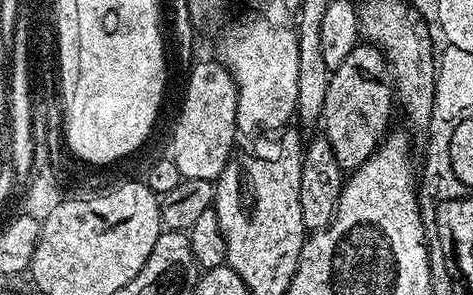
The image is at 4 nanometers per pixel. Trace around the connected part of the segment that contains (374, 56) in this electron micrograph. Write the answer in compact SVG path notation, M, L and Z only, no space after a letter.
M368 42L358 43L356 48L343 58L339 67L332 69L327 86L327 102L323 106L323 134L331 142L331 150L335 150L335 158L339 158L339 166L352 170L363 166L367 158L371 158L373 151L381 145L390 127L389 115L395 112L395 89L393 86L393 73L385 61L385 53Z

